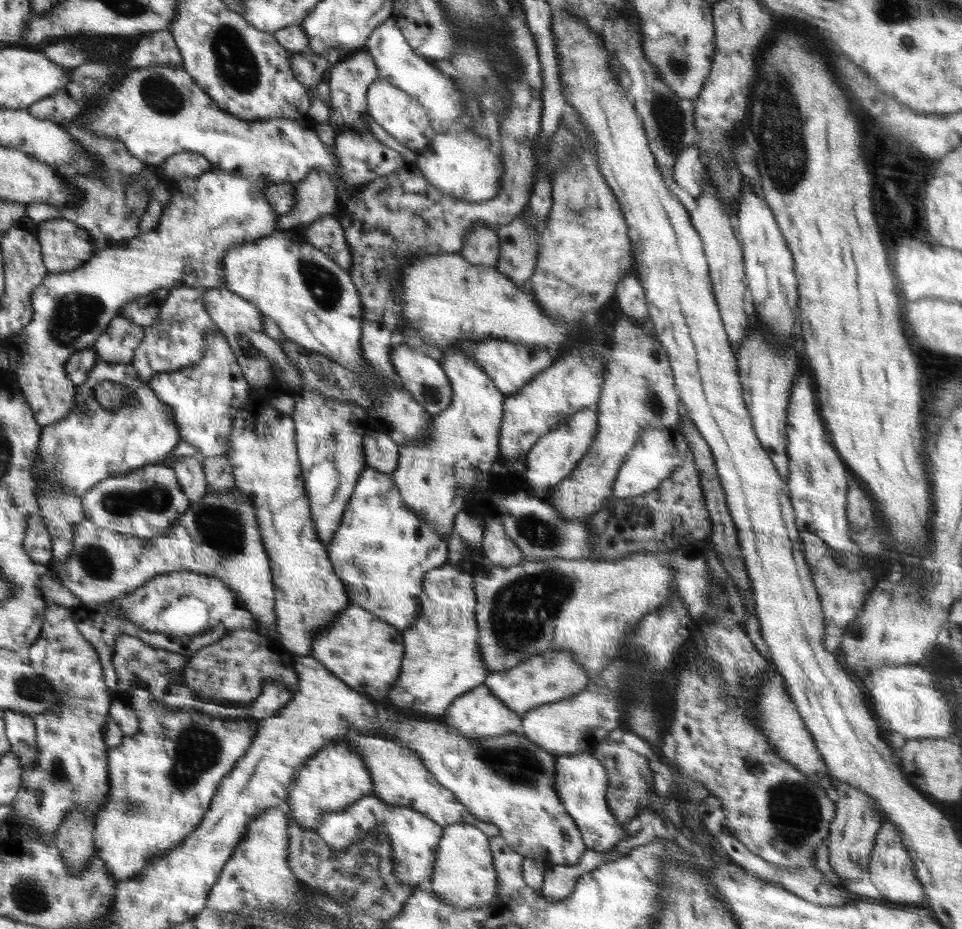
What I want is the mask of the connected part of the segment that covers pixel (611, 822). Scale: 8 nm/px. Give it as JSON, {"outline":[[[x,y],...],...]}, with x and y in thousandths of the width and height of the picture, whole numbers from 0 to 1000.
{"outline":[[[613,808],[603,811],[579,813],[577,816],[577,853],[579,853],[583,864],[589,872],[589,875],[597,882],[604,902],[611,915],[624,917],[624,919],[634,919],[640,915],[640,911],[649,903],[655,902],[651,899],[649,887],[642,887],[636,876],[634,876],[630,863],[630,849],[632,848],[632,834],[628,823]]]}

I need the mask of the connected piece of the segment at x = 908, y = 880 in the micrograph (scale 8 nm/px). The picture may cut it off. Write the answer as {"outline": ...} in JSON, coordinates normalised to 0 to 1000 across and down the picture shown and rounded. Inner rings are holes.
{"outline":[[[920,883],[913,895],[910,911],[904,919],[903,938],[905,948],[917,962],[917,967],[923,971],[931,971],[940,975],[960,974],[963,967],[959,954],[951,944],[950,931],[940,914],[940,903],[936,903],[932,891],[924,884]]]}

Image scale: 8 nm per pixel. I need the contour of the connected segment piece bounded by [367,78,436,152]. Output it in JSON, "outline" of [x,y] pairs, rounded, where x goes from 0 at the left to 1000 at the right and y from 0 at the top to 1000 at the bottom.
{"outline":[[[391,85],[385,89],[381,97],[381,123],[409,146],[418,157],[436,164],[448,155],[452,140],[448,137],[448,129],[445,127],[444,118],[424,100],[407,93],[399,85]]]}

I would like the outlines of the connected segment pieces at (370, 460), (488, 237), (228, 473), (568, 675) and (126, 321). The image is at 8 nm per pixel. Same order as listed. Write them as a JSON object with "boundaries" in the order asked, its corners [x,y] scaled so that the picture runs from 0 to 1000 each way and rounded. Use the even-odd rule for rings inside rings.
{"boundaries":[[[[389,459],[377,469],[377,483],[383,503],[405,511],[413,503],[416,480]]],[[[494,241],[483,254],[479,274],[482,280],[501,286],[516,286],[520,276],[519,254],[516,248]]],[[[234,490],[209,494],[215,519],[215,531],[237,532],[244,523],[242,504]]],[[[571,700],[557,704],[531,720],[509,724],[502,734],[510,746],[519,751],[532,766],[545,771],[559,760],[580,756],[601,747],[612,735],[608,721],[597,715],[597,708],[589,702]]],[[[123,340],[96,371],[102,388],[112,391],[136,391],[148,364],[150,351],[137,347],[135,342]]]]}

